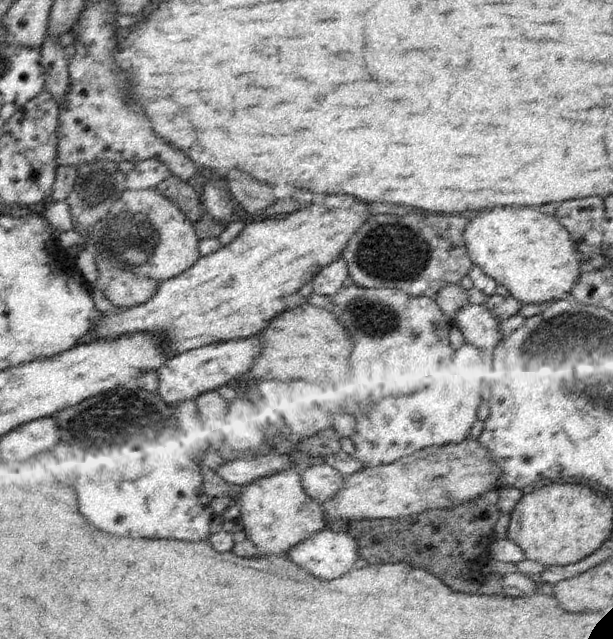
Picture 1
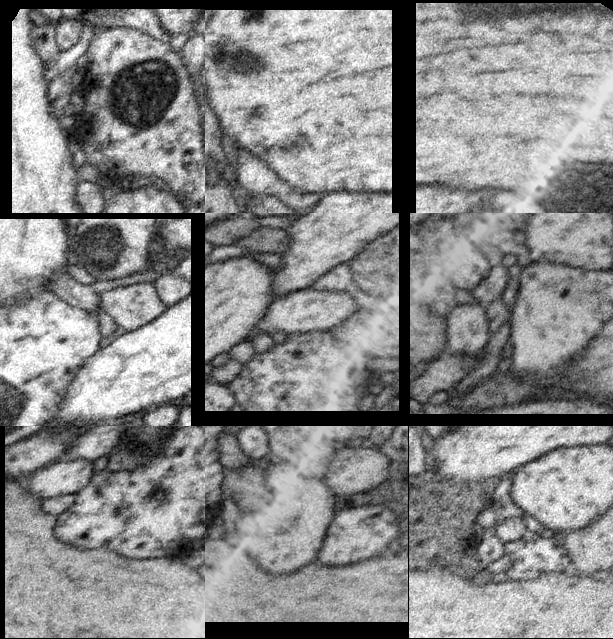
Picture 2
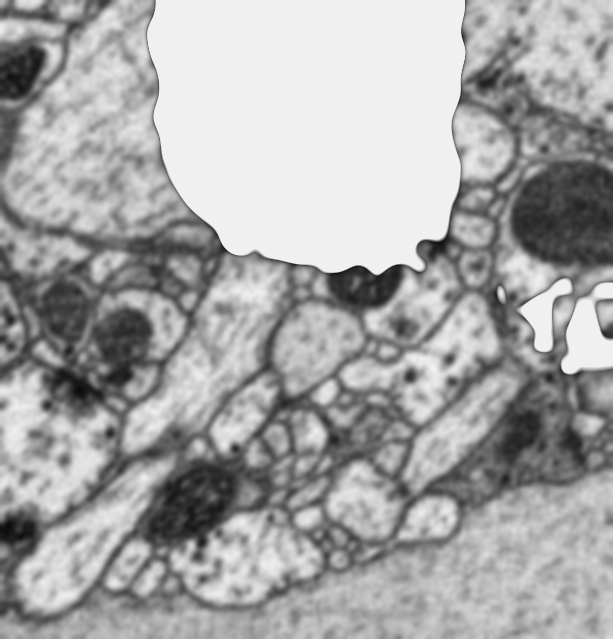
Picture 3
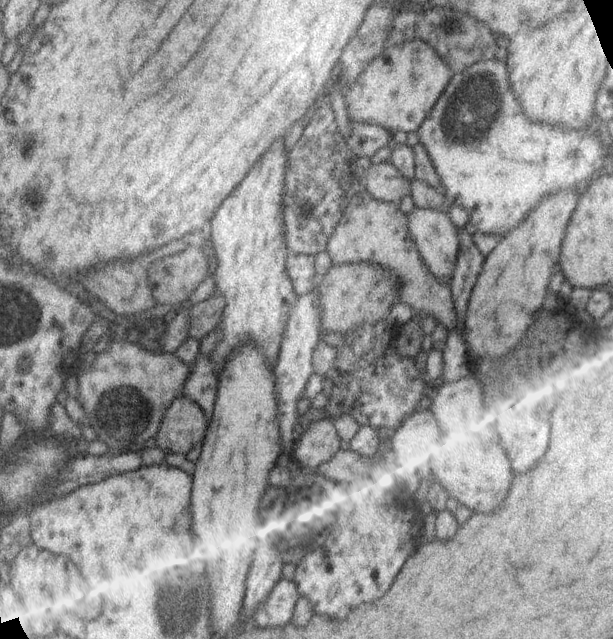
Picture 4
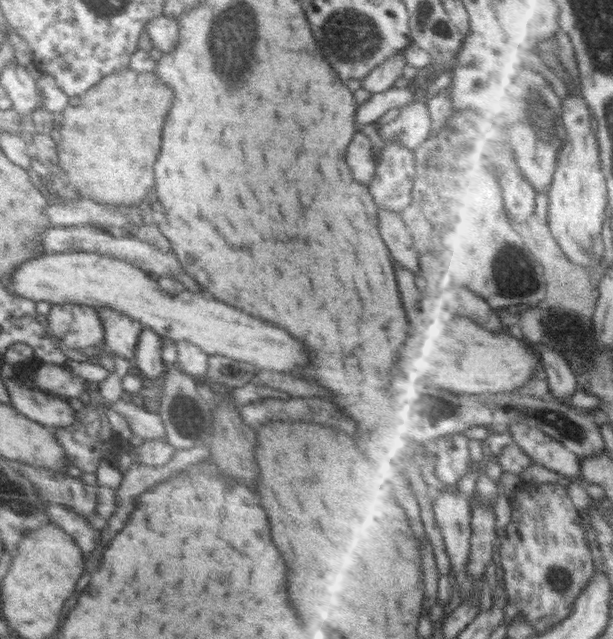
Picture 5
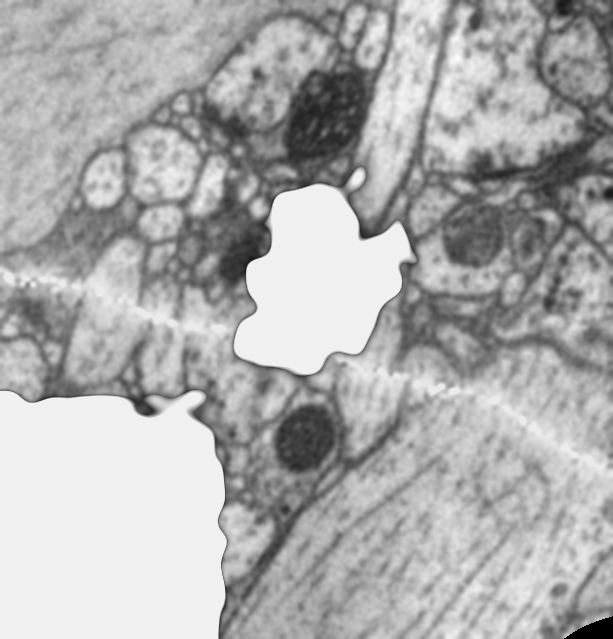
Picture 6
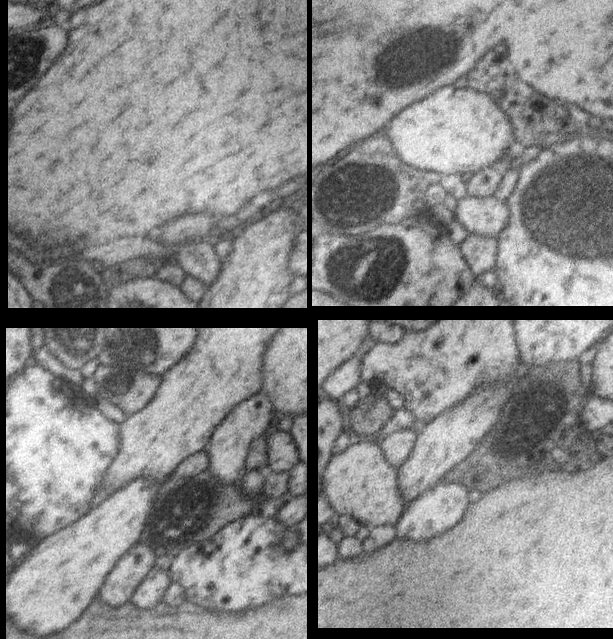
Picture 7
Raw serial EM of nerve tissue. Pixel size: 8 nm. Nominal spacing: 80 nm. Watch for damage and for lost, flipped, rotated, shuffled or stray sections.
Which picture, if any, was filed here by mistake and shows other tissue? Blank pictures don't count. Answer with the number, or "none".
5

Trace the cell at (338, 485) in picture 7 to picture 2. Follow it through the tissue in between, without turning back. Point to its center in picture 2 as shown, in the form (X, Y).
(290, 524)

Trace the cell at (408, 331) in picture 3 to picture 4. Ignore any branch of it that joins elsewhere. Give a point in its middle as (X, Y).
(372, 231)

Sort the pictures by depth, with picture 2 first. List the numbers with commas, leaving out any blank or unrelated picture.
2, 4, 6, 1, 3, 7

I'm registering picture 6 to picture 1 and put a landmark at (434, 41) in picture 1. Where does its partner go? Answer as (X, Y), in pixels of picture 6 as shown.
(446, 604)

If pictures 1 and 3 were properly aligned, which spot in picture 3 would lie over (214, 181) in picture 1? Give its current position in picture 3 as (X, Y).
(163, 242)

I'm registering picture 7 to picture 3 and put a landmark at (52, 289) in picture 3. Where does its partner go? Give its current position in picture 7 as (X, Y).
(59, 277)

